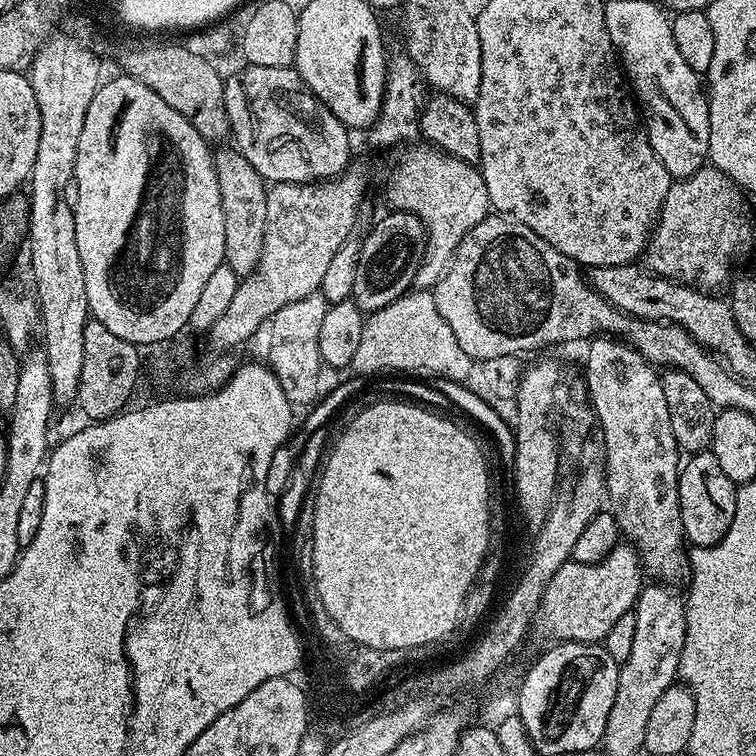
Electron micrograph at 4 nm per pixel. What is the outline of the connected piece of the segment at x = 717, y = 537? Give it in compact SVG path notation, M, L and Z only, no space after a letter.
M710 450L691 453L683 461L679 474L678 498L685 541L698 548L722 542L726 530L730 530L730 522L734 522L737 485L730 478L726 478L722 466L718 466L718 458L714 458Z

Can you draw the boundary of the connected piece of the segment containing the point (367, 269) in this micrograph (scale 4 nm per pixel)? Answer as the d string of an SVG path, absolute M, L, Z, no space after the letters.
M389 211L389 216L384 216L368 232L368 237L360 240L360 253L358 254L357 270L354 272L354 284L350 299L360 307L361 312L371 314L382 310L390 302L404 295L415 285L416 272L424 260L424 227L414 214L409 212Z

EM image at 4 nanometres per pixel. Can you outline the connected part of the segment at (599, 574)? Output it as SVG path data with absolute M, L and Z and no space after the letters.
M621 542L610 550L604 560L596 564L583 564L570 559L550 578L550 586L540 599L540 608L535 619L544 632L552 632L552 640L563 642L586 642L598 644L610 634L610 626L622 618L622 614L633 611L642 587L642 565L640 555L627 542Z

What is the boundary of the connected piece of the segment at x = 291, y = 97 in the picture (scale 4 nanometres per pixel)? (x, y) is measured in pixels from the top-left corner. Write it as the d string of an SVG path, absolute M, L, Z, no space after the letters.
M244 66L241 72L225 79L224 105L231 139L236 139L235 150L265 182L314 185L333 181L349 167L349 129L317 100L295 67Z

